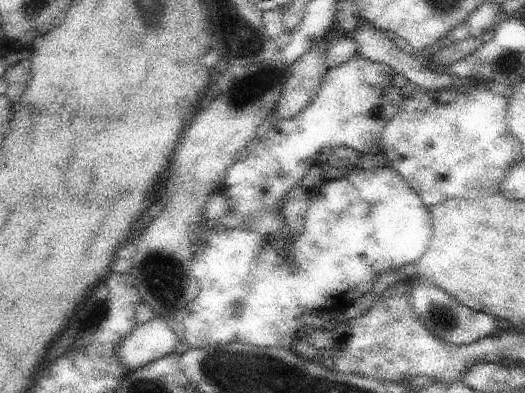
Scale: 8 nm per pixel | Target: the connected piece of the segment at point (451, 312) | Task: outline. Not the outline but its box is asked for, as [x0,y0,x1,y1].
[407,277,500,347]

